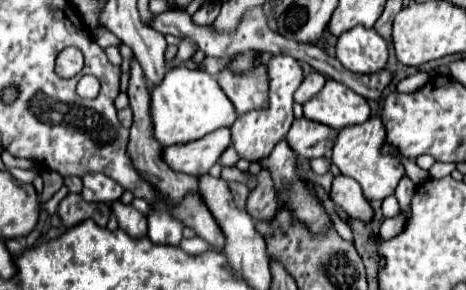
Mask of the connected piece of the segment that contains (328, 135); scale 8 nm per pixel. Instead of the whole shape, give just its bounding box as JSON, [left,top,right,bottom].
[286,118,336,158]

